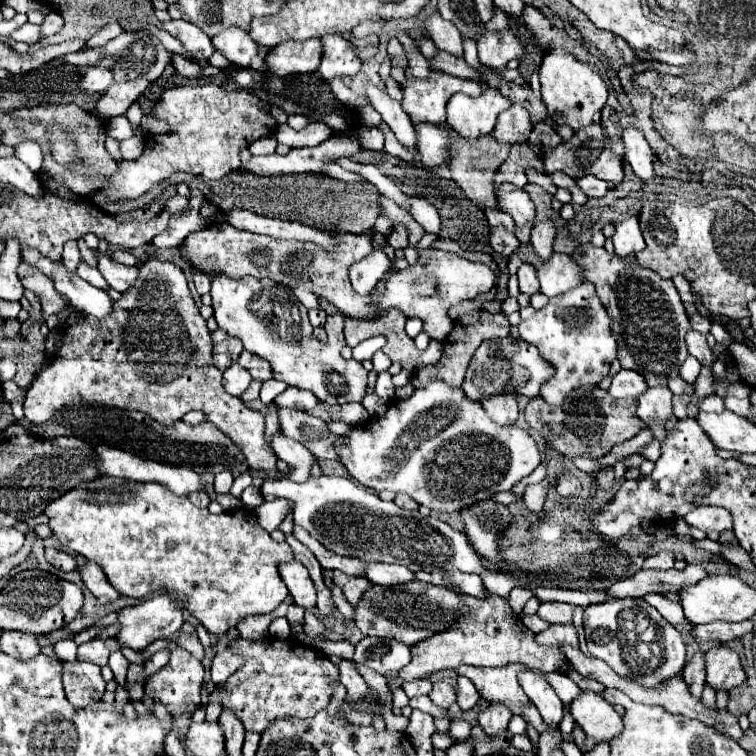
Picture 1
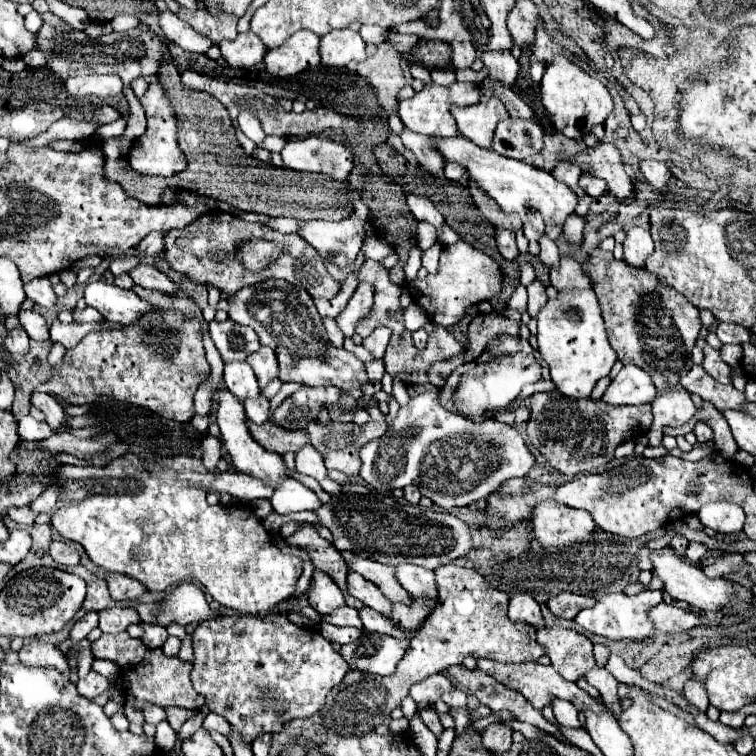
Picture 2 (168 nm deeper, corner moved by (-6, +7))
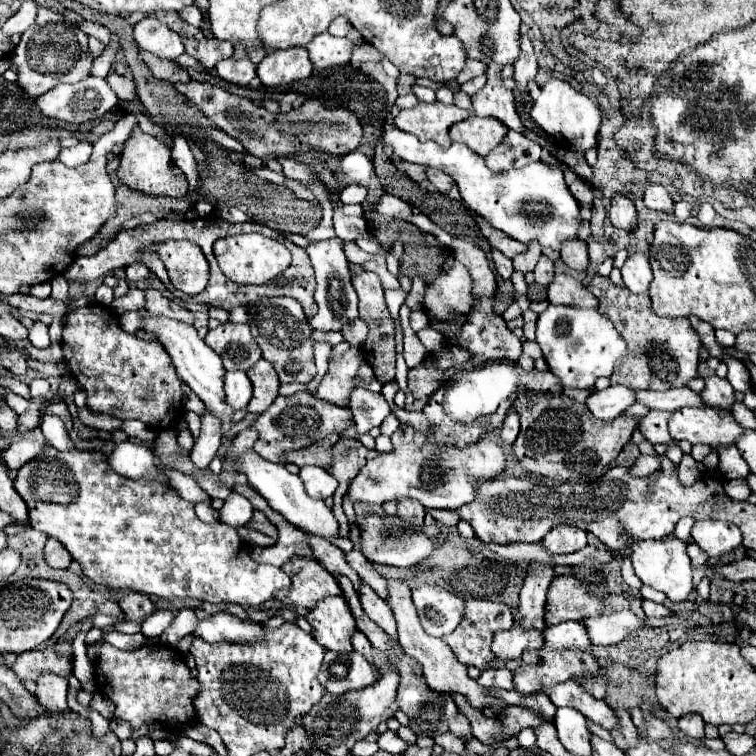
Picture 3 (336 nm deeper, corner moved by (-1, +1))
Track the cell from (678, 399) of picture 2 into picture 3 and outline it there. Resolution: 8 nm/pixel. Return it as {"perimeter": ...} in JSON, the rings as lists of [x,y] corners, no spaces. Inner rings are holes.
{"perimeter":[[[695,406],[675,410],[669,420],[669,434],[673,440],[687,440],[691,444],[733,444],[745,428],[741,428],[733,414],[711,406]]]}

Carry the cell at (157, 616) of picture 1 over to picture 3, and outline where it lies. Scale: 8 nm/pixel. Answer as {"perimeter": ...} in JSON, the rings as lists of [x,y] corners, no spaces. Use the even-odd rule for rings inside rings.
{"perimeter":[[[217,612],[211,618],[201,620],[199,626],[195,628],[195,634],[201,634],[201,638],[205,638],[205,642],[211,642],[211,644],[217,644],[217,642],[251,644],[265,638],[261,624],[239,620],[237,616],[231,616],[225,612]]]}

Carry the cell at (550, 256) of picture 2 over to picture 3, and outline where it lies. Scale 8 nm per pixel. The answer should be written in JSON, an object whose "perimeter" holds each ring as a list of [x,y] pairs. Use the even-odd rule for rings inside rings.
{"perimeter":[[[541,256],[541,260],[537,262],[535,270],[533,270],[533,276],[535,276],[535,284],[537,286],[549,286],[549,282],[553,280],[553,262],[547,258],[547,256]]]}

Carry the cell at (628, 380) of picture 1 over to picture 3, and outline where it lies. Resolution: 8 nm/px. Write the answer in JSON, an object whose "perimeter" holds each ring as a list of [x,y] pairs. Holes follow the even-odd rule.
{"perimeter":[[[609,386],[605,390],[593,392],[587,398],[585,406],[589,408],[589,412],[595,418],[599,418],[599,420],[611,420],[611,418],[617,418],[633,402],[635,402],[635,398],[633,398],[633,390],[631,388]]]}

